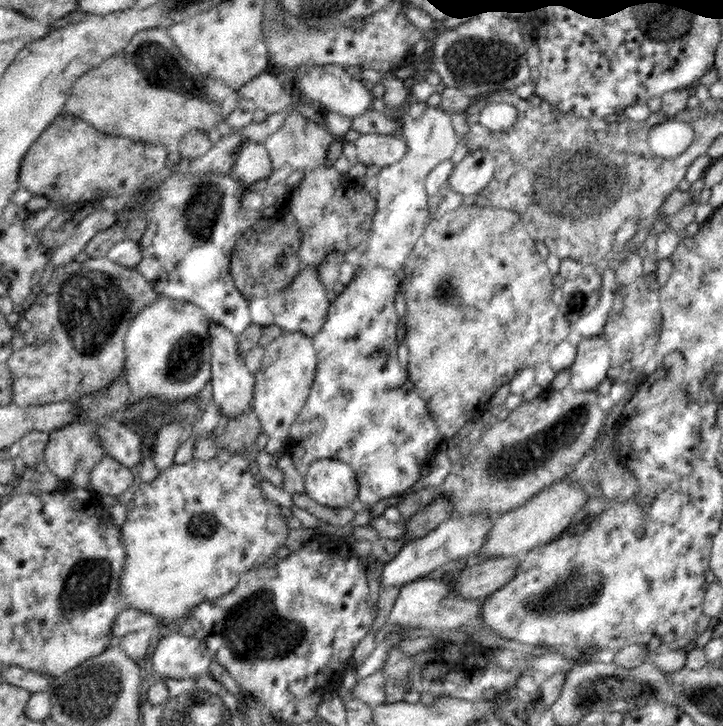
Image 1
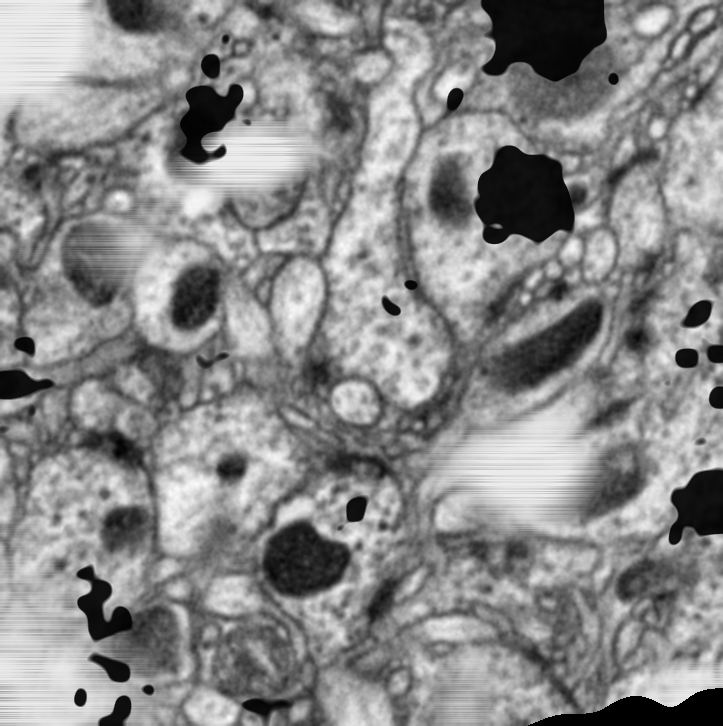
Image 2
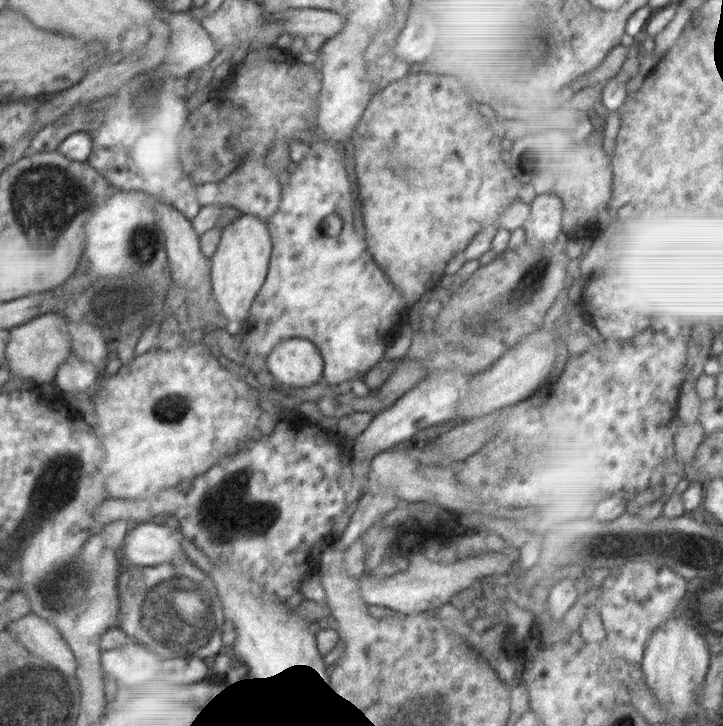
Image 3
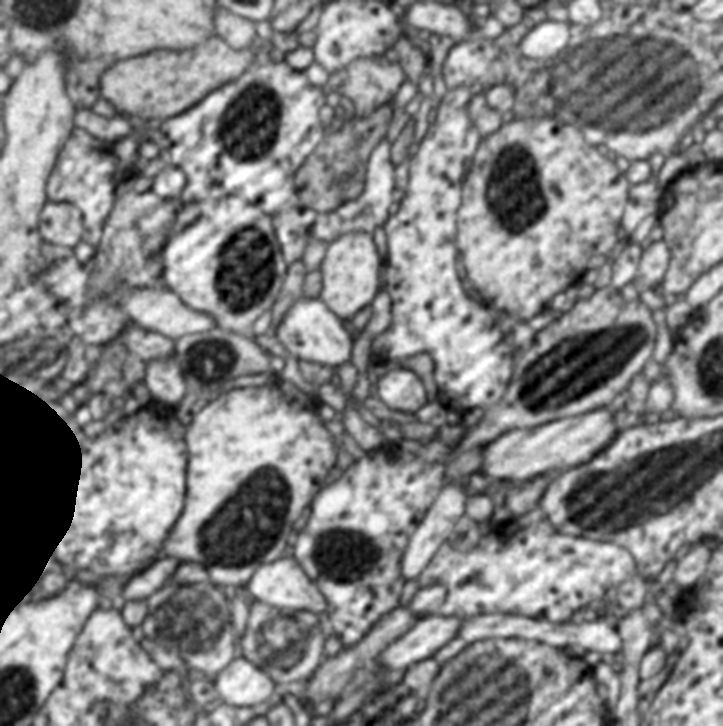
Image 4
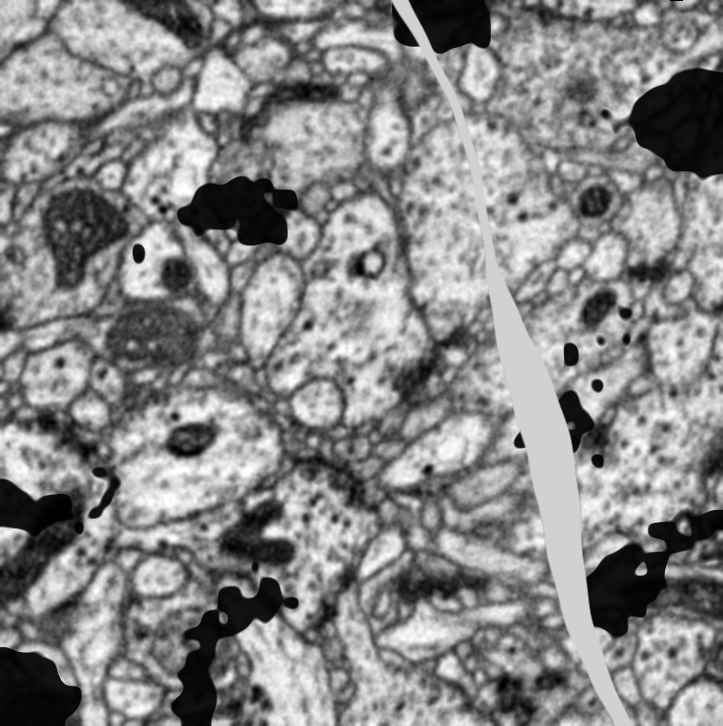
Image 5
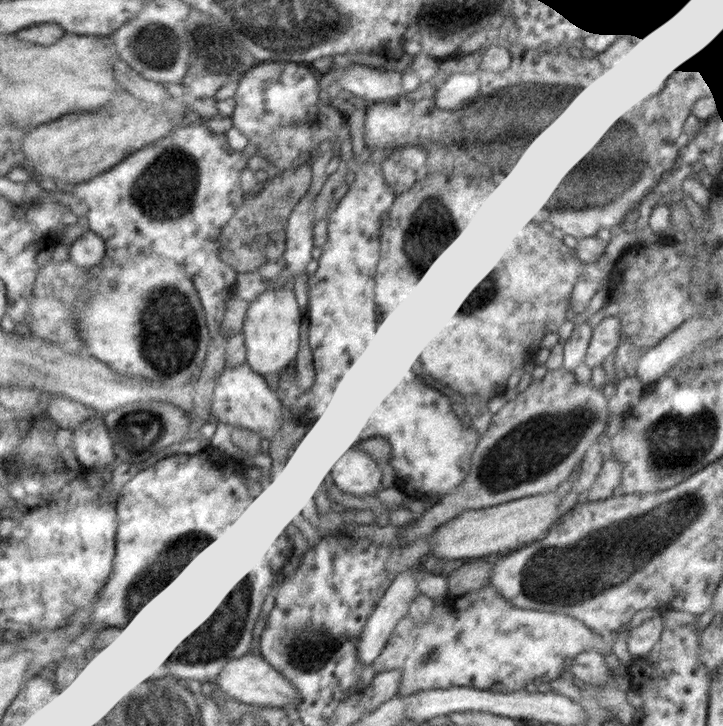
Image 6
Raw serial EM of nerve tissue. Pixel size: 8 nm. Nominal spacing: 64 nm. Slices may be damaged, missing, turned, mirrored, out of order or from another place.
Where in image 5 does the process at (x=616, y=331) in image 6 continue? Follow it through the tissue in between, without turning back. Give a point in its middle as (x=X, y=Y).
(x=607, y=263)

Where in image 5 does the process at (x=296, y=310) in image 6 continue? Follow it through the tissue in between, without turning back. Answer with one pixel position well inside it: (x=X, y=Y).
(x=270, y=302)

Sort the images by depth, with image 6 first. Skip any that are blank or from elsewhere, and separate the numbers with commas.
6, 4, 2, 1, 3, 5

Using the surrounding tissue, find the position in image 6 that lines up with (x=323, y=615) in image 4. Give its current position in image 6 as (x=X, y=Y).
(x=291, y=707)

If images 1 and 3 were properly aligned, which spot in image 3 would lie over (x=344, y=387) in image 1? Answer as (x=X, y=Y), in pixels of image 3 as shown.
(x=302, y=264)

